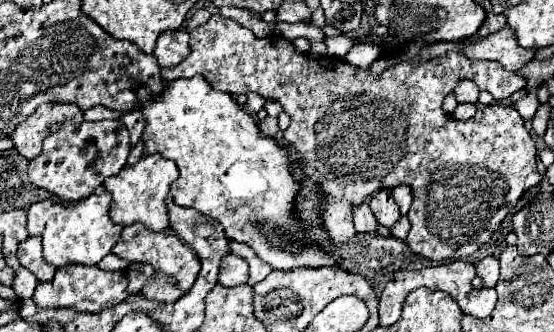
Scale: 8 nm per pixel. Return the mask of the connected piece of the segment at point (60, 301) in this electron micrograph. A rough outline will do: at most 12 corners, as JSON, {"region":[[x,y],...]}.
{"region":[[60,267],[38,283],[42,307],[98,313],[128,297],[122,271]]}

